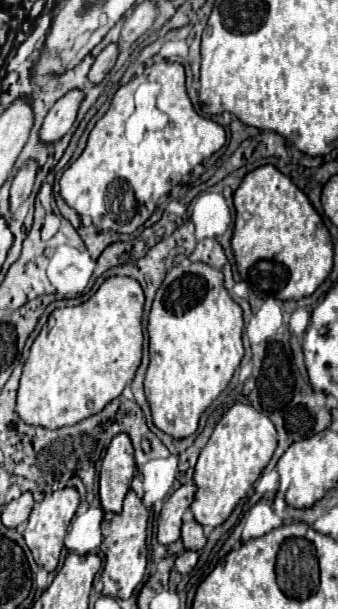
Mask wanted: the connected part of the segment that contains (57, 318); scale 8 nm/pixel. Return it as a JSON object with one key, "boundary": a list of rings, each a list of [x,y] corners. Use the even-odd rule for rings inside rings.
{"boundary":[[[110,277],[82,305],[54,309],[48,317],[48,323],[42,327],[42,331],[30,347],[30,355],[20,377],[16,415],[26,425],[60,429],[66,425],[76,425],[82,419],[100,413],[112,399],[116,399],[124,391],[124,387],[134,379],[134,373],[140,365],[144,341],[140,325],[142,307],[144,293],[134,279]]]}

